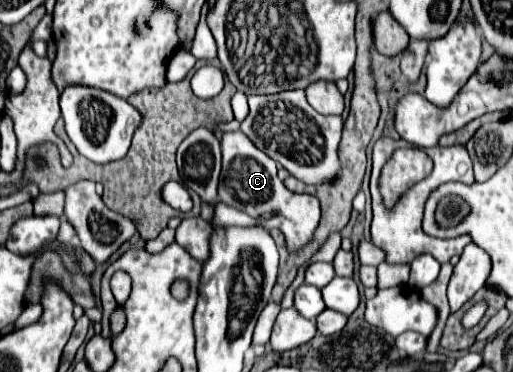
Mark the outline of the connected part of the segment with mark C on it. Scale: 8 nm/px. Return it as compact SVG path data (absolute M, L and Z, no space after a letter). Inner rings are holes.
M242 131L224 133L222 137L222 173L218 185L218 199L238 211L248 213L264 229L280 229L286 237L286 247L290 253L304 249L320 223L320 203L310 193L294 193L278 177L276 163L262 153ZM272 213L272 217L262 219L262 215Z

